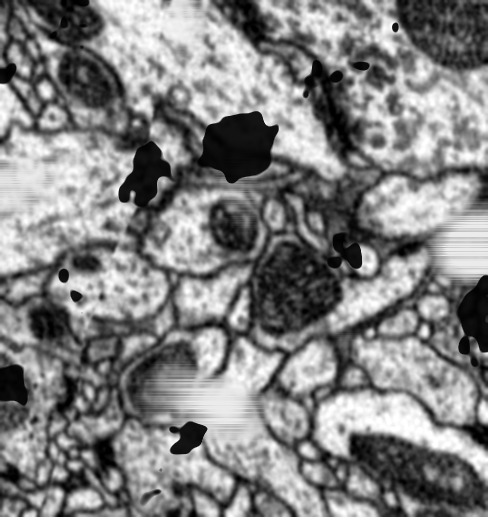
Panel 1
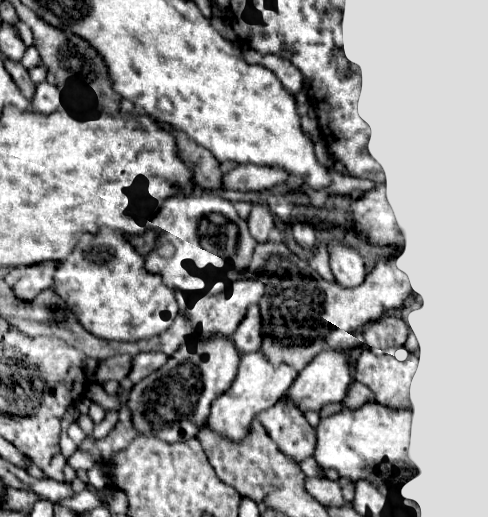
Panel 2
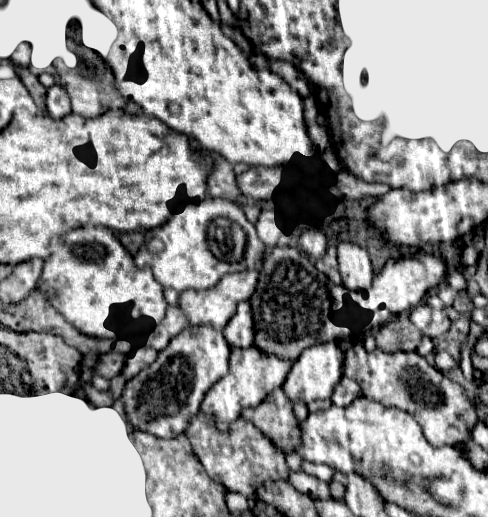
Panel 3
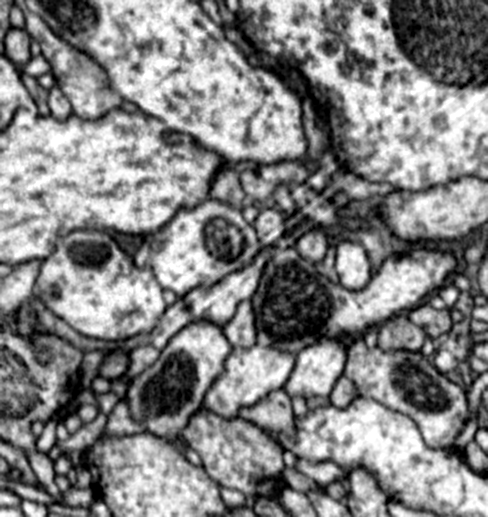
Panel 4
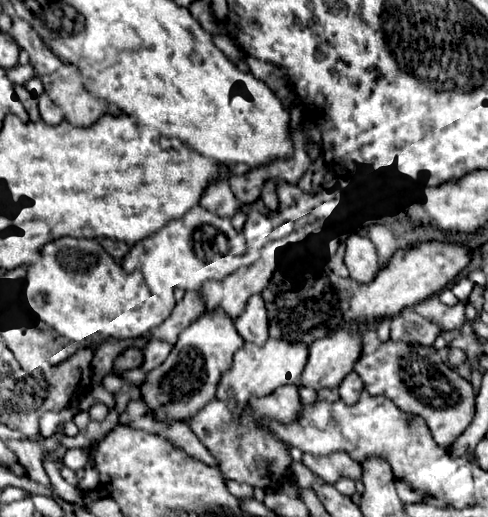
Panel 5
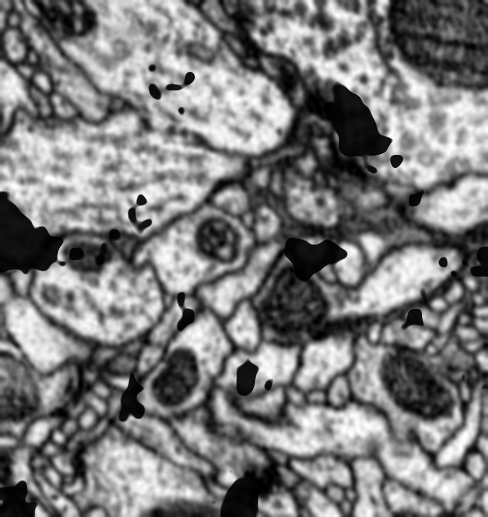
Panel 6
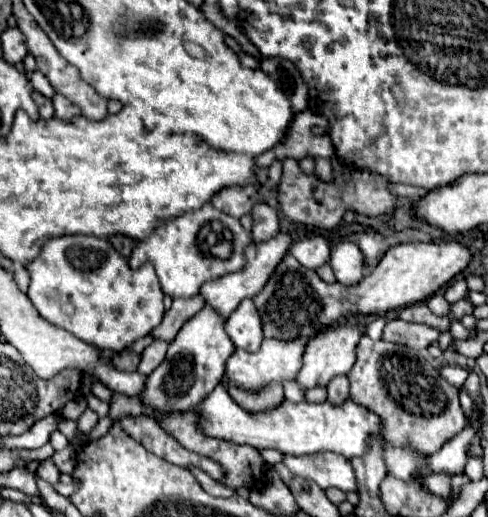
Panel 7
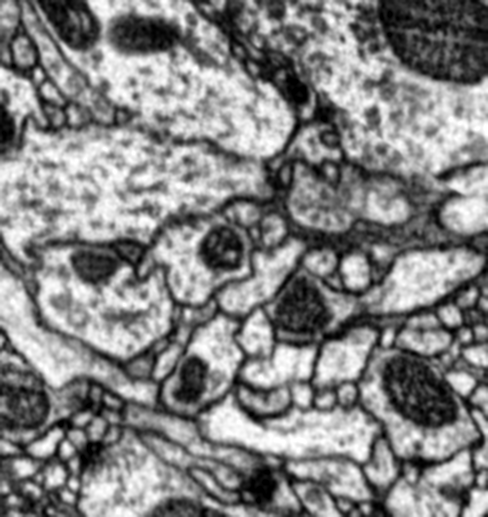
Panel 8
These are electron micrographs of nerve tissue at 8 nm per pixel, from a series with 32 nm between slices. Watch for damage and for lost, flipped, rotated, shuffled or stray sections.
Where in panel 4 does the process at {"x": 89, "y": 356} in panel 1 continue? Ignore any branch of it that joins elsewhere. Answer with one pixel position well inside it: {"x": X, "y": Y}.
{"x": 115, "y": 365}

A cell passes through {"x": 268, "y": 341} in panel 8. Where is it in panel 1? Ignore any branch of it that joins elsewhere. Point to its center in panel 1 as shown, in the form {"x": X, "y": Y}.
{"x": 239, "y": 318}

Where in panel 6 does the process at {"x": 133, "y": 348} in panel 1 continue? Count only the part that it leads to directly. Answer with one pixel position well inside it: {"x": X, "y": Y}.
{"x": 150, "y": 356}

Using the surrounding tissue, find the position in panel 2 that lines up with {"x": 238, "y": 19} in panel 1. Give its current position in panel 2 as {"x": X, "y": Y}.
{"x": 225, "y": 30}

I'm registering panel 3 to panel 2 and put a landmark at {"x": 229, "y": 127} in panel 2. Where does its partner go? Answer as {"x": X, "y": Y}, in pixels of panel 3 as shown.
{"x": 239, "y": 131}

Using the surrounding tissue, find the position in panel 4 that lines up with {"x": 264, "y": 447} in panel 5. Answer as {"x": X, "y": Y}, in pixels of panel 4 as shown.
{"x": 253, "y": 452}

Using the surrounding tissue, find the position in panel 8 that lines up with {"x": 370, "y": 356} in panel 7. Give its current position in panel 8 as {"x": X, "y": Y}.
{"x": 380, "y": 363}

